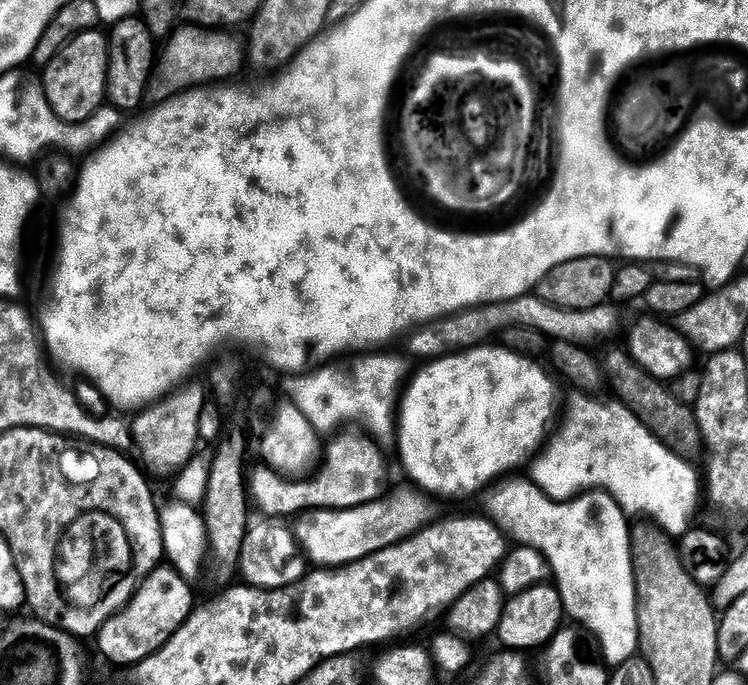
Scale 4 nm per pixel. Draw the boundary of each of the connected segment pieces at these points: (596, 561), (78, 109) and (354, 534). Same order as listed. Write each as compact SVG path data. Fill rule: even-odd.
M531 479L511 480L505 481L504 486L491 487L481 495L485 515L513 541L515 539L517 545L534 548L544 556L563 600L565 615L571 621L573 619L573 623L582 624L598 638L605 658L611 663L609 665L622 665L631 660L639 651L640 627L637 624L632 528L631 525L628 526L628 516L605 491L584 493L569 501L554 501L533 484Z
M100 30L83 32L75 36L51 62L43 65L44 93L60 120L67 124L84 124L106 104L109 51L110 40L105 33L103 36Z
M411 491L392 497L389 495L387 499L375 500L357 508L313 508L302 511L294 520L296 543L305 557L311 563L312 560L316 563L313 565L324 568L351 566L356 560L364 560L376 551L394 547L429 526L424 510L429 497L419 491Z

